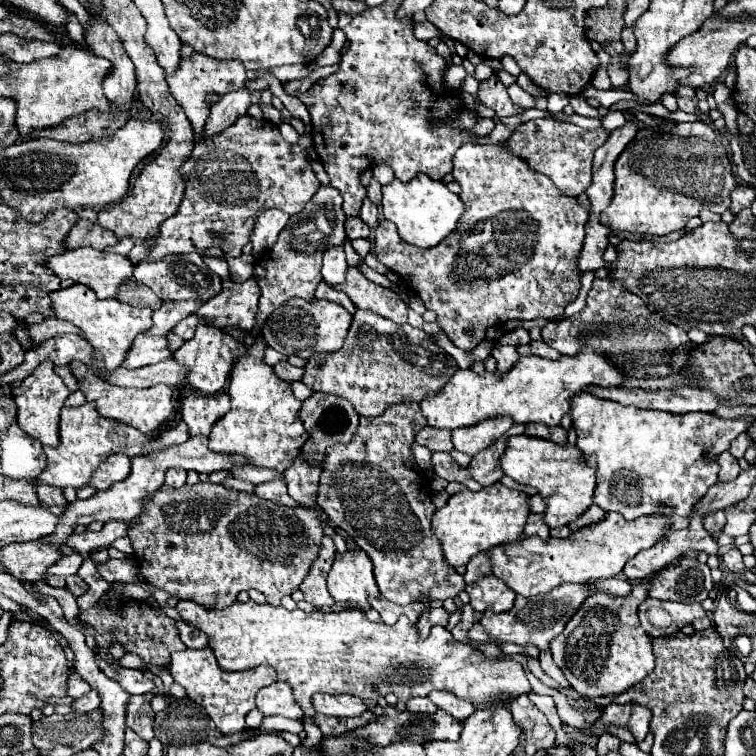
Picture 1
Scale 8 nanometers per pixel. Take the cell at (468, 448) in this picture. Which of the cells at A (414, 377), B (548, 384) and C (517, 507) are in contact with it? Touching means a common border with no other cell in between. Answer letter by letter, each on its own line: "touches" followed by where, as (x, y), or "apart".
A: apart
B: touches (484, 421)
C: apart

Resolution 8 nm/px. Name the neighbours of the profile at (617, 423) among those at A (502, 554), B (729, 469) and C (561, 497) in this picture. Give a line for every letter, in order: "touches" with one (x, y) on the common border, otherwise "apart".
A: touches (636, 517)
B: touches (718, 463)
C: touches (595, 469)

